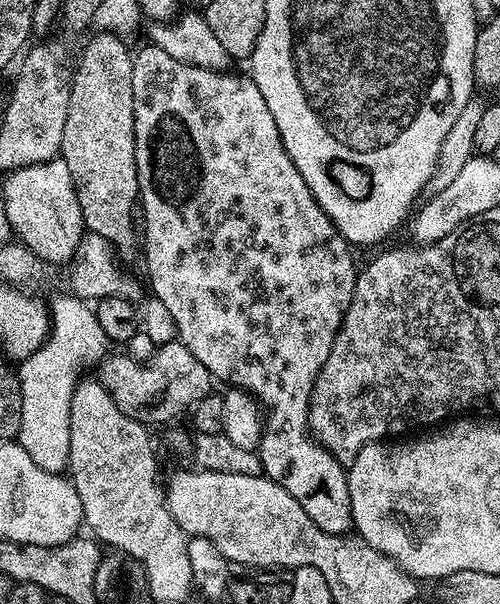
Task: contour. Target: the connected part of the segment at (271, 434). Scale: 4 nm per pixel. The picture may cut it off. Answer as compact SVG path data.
M144 45L144 48L140 52L138 50L135 52L132 60L132 68L134 69L134 141L136 142L138 185L140 186L138 207L142 212L142 259L144 255L144 263L148 266L149 284L147 283L147 286L150 288L150 291L150 286L152 286L151 294L158 301L162 301L162 305L166 305L166 309L170 312L172 323L176 327L176 335L179 341L184 343L186 349L190 349L190 352L194 353L194 357L209 370L209 373L217 380L229 379L227 382L231 386L241 387L242 390L250 392L256 399L256 402L266 408L263 412L264 432L260 438L260 446L258 448L263 474L267 475L269 479L272 479L278 485L282 485L282 489L286 489L286 493L290 493L290 497L294 497L294 501L298 501L298 505L302 505L302 509L306 509L306 517L310 517L310 521L314 521L314 525L318 525L318 529L322 529L322 533L326 533L327 535L349 534L353 530L354 524L352 521L352 506L350 505L350 489L348 488L348 472L345 464L336 460L324 446L312 438L308 429L308 414L310 413L310 397L314 389L314 381L318 377L322 365L326 365L326 357L330 357L330 349L334 345L334 337L340 328L341 318L346 313L346 309L350 309L350 301L354 297L358 263L352 260L353 248L340 236L340 231L334 226L332 219L326 217L326 213L318 205L314 193L310 193L306 181L302 181L302 173L298 173L294 161L290 161L290 153L286 153L286 149L282 145L282 137L278 133L278 125L274 125L274 116L270 114L270 108L266 106L266 100L263 99L258 85L251 77L247 74L232 75L233 73L229 73L228 71L211 71L210 69L195 67L194 65L186 65L182 61L174 61L174 57L170 57L170 53L162 53L162 49L151 45Z

